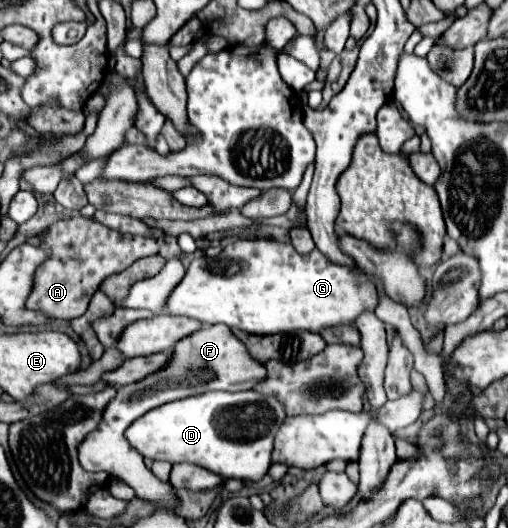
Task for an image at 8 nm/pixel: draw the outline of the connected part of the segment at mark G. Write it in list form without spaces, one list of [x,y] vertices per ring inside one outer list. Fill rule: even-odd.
[[[261,239],[229,243],[215,259],[193,259],[185,277],[165,301],[163,313],[191,317],[209,325],[223,323],[245,333],[269,335],[351,325],[359,313],[375,309],[375,305],[375,287],[361,273],[353,275],[347,267],[329,263],[317,249],[309,255],[299,255],[293,245]]]

